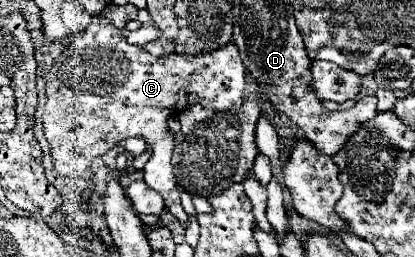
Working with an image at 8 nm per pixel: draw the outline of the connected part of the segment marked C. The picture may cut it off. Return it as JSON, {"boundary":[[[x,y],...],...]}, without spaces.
{"boundary":[[[93,16],[87,30],[75,40],[65,40],[63,52],[57,50],[57,56],[53,60],[51,72],[45,82],[45,110],[41,116],[43,124],[43,136],[47,138],[51,146],[51,154],[55,158],[55,164],[59,162],[57,170],[69,170],[69,162],[73,162],[71,168],[75,168],[75,162],[93,162],[95,158],[103,156],[107,150],[121,144],[127,136],[139,136],[143,138],[153,154],[153,161],[148,161],[144,166],[143,180],[153,190],[157,190],[163,196],[165,208],[179,220],[181,228],[187,228],[189,216],[185,214],[181,200],[179,200],[179,188],[171,182],[171,152],[173,152],[173,134],[167,130],[169,116],[176,112],[182,112],[191,104],[207,104],[211,110],[239,110],[243,104],[243,90],[245,90],[245,68],[239,60],[239,52],[235,44],[227,44],[225,48],[213,50],[213,52],[199,52],[199,54],[169,54],[169,56],[151,56],[147,50],[133,46],[127,42],[123,32],[115,28],[107,18]]]}

